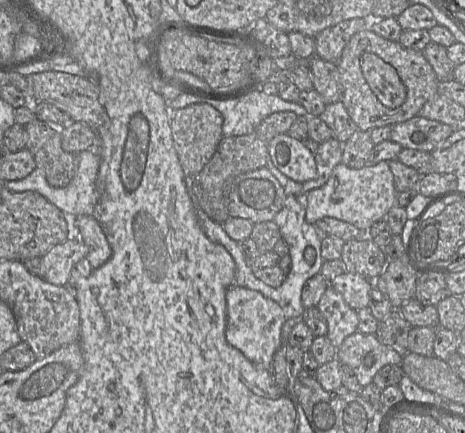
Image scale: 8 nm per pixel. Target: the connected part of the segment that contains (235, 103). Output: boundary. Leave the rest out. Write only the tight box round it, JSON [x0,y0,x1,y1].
[168,89,308,137]

